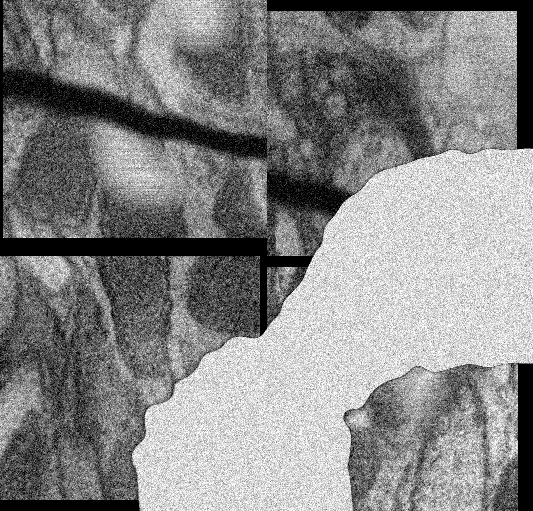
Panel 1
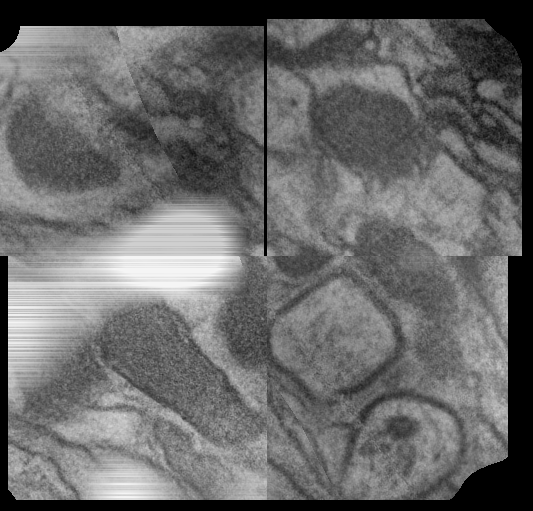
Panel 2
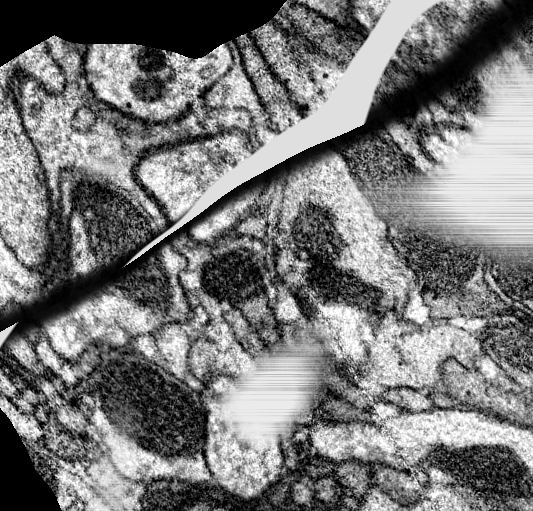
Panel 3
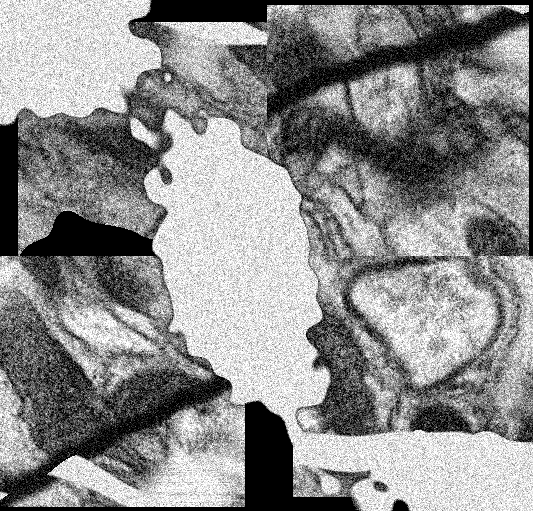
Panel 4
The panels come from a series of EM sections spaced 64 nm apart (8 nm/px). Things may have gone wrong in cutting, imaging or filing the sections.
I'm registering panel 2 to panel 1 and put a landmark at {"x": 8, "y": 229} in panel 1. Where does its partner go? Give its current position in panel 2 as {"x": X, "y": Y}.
{"x": 47, "y": 433}

